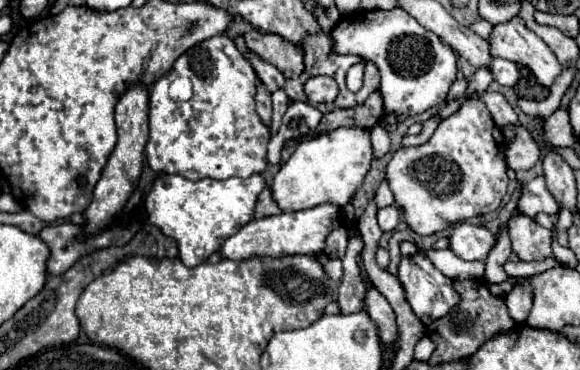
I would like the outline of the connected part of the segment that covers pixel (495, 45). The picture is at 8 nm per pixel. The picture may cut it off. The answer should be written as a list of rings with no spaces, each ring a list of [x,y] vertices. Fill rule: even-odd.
[[[518,17],[510,19],[508,23],[500,23],[500,25],[494,27],[494,33],[490,37],[490,51],[492,51],[492,57],[510,59],[510,61],[518,63],[520,67],[526,67],[542,87],[550,87],[556,81],[556,77],[562,73],[562,69],[564,69],[558,63],[558,59],[552,53],[552,49],[536,33],[532,33]]]

